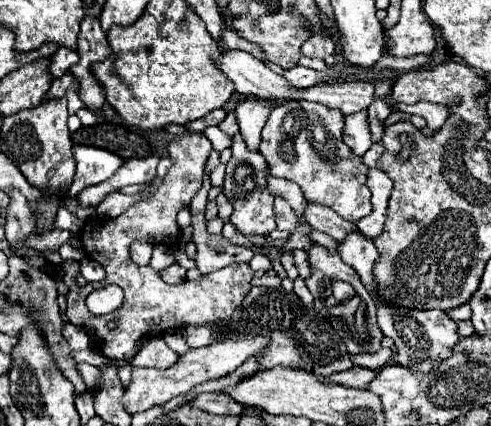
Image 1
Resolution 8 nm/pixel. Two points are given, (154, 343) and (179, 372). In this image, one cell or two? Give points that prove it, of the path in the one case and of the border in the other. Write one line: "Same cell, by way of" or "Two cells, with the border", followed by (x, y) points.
Two cells, with the border (133, 366), (140, 366), (143, 368), (167, 369), (173, 366), (173, 364), (178, 360), (178, 356)

